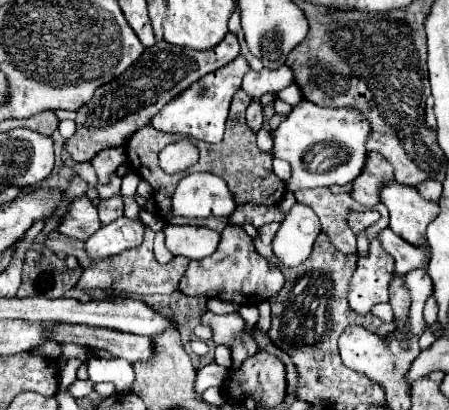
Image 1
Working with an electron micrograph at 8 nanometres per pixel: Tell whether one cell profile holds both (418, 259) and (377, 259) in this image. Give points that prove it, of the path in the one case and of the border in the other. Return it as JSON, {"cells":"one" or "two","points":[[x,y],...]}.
{"cells":"two","points":[[388,228],[379,231],[377,239],[379,240],[381,247],[383,247],[383,249],[387,253],[389,253],[391,257],[393,257],[396,272]]}

